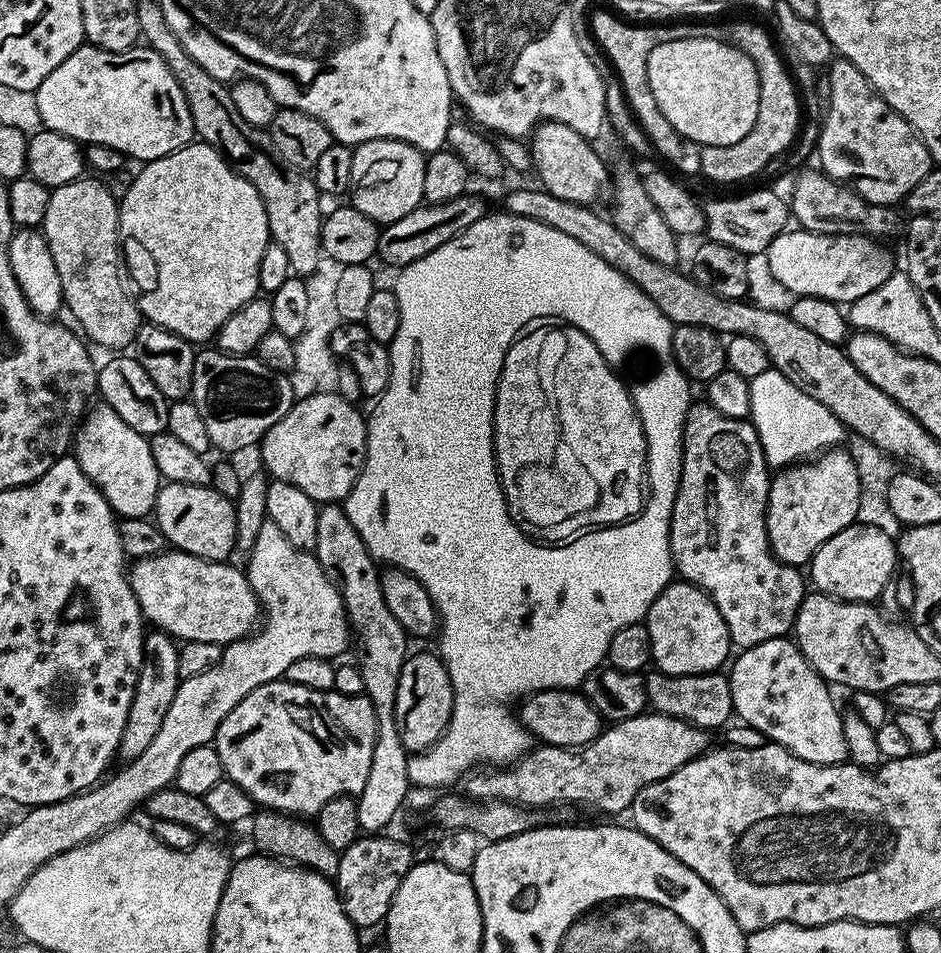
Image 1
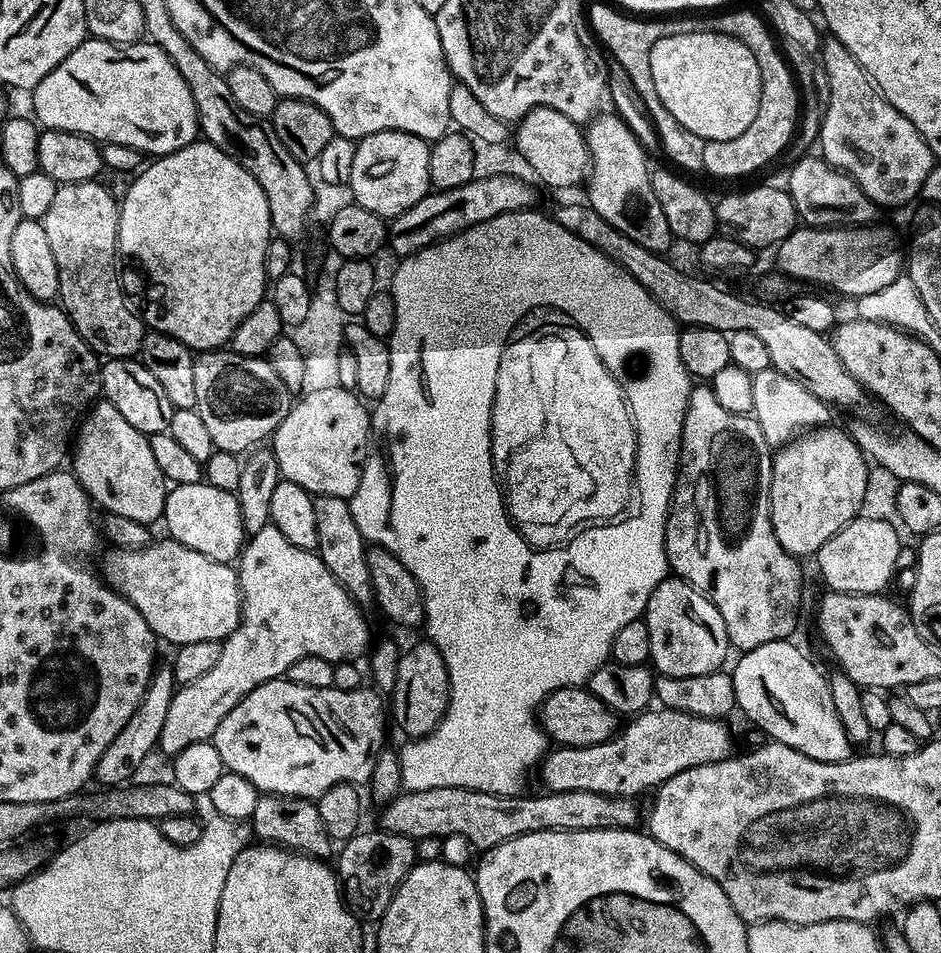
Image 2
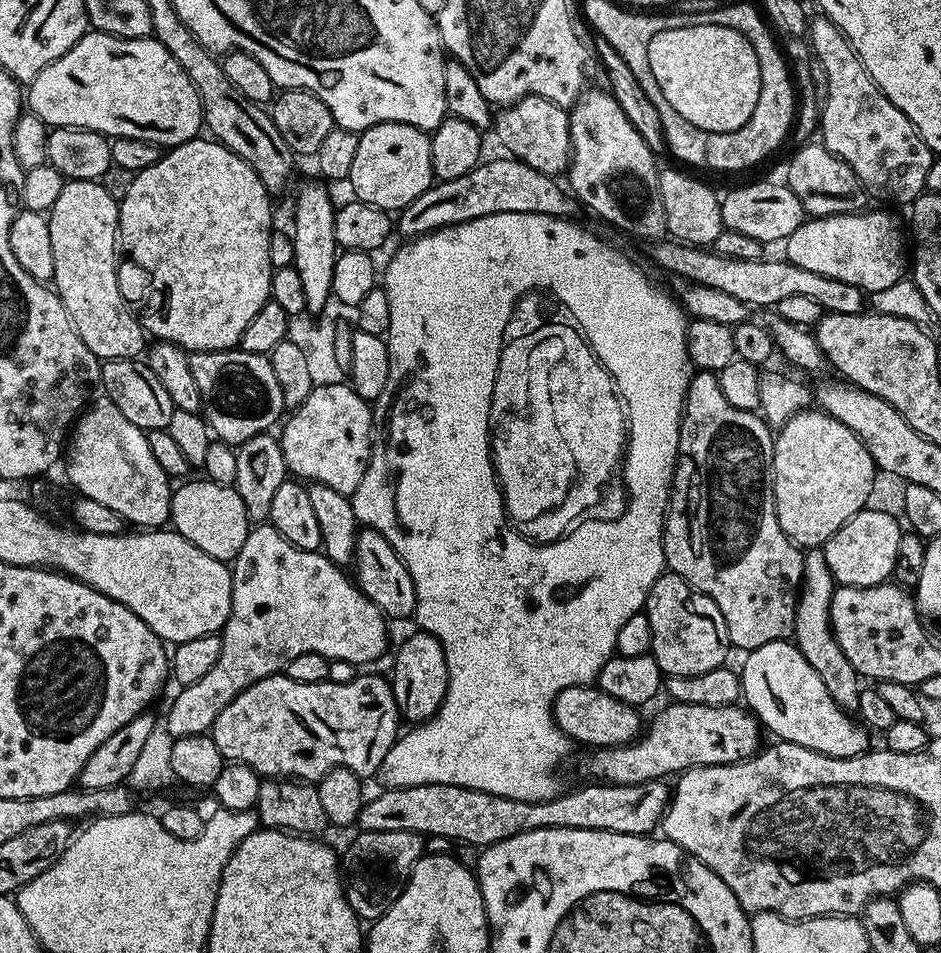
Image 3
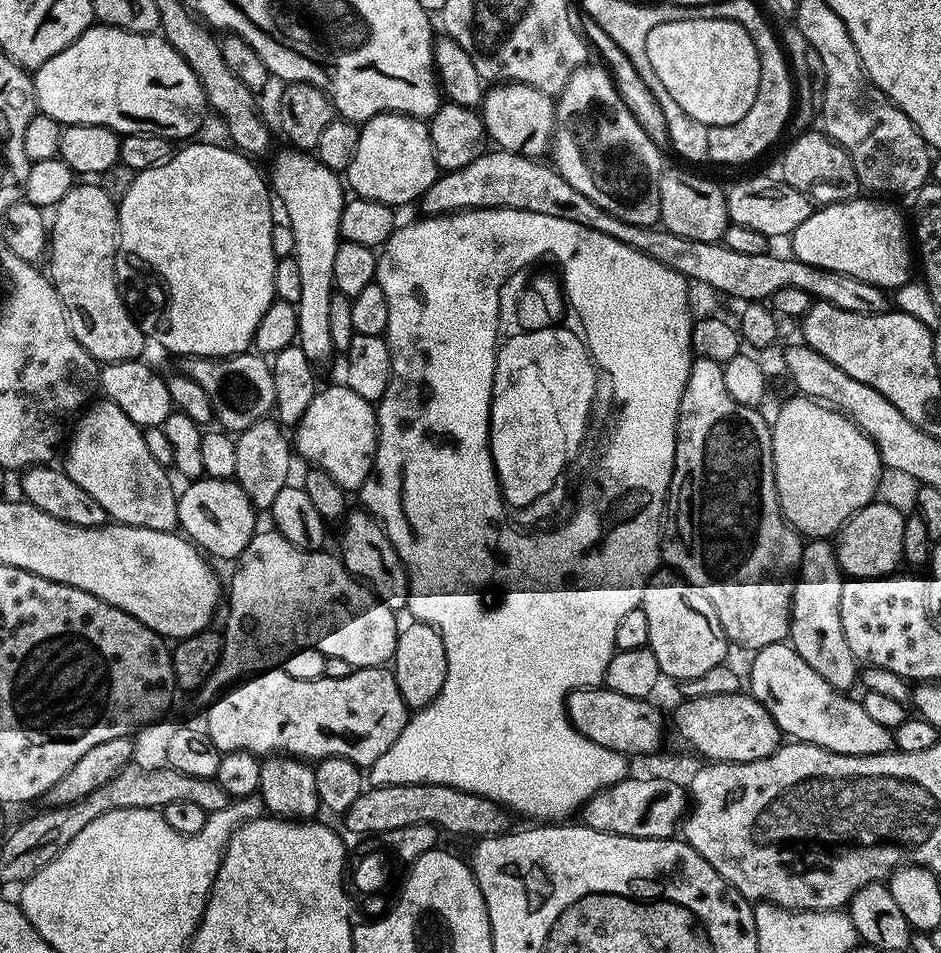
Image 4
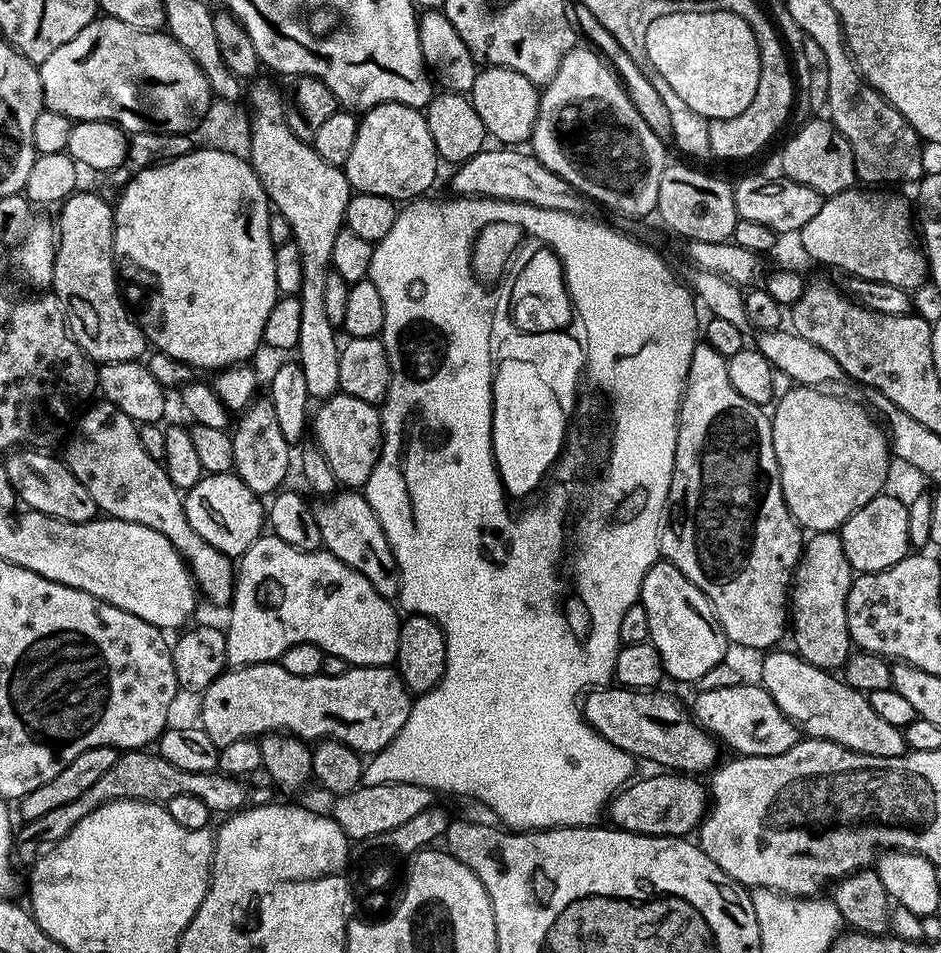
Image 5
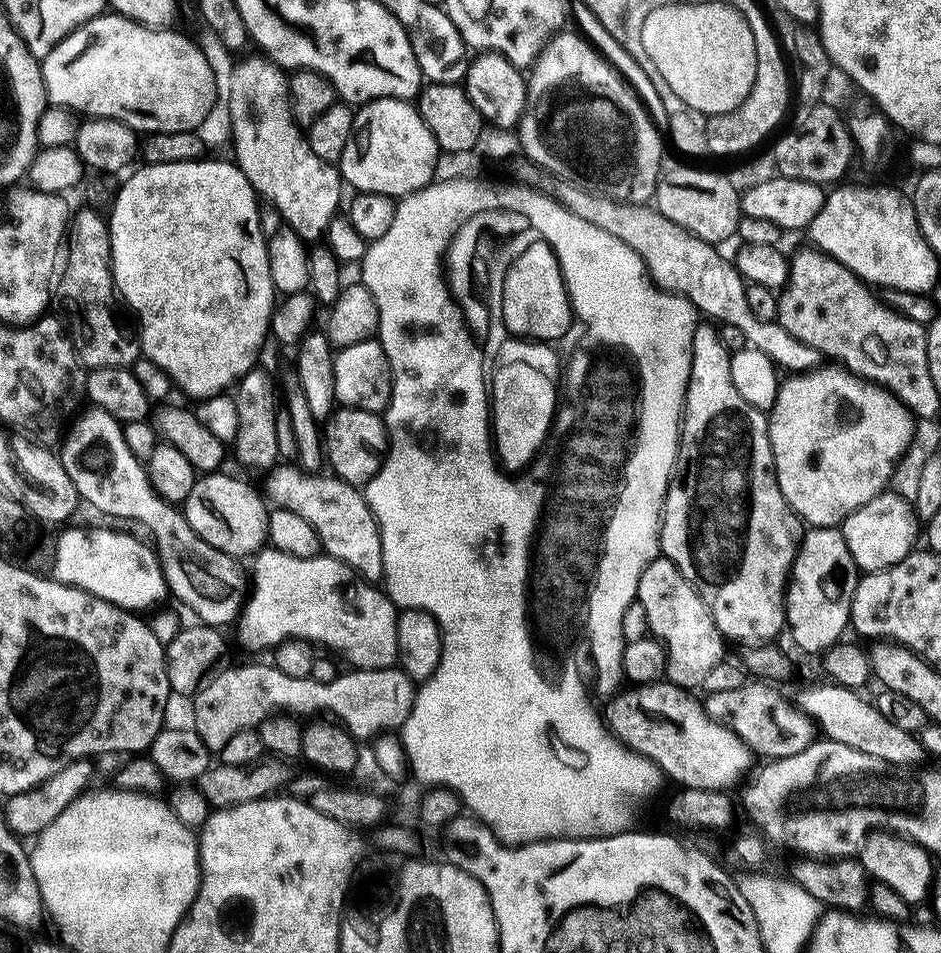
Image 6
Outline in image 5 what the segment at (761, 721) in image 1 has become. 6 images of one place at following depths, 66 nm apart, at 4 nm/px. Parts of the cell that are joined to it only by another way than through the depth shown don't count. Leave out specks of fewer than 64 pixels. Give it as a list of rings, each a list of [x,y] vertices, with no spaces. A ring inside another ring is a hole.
[[[772,650],[760,664],[759,683],[774,698],[778,710],[786,714],[800,729],[805,737],[817,740],[829,740],[849,748],[852,752],[861,752],[867,756],[894,758],[906,751],[904,734],[901,729],[890,726],[870,706],[867,695],[855,692],[843,679],[834,677],[823,668],[815,668],[803,660],[795,651],[780,652]]]

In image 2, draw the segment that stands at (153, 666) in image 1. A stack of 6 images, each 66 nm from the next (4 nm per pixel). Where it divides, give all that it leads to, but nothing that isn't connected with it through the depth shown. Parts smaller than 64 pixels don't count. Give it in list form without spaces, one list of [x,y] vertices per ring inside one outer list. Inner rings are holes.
[[[160,666],[152,673],[152,681],[148,684],[148,690],[144,694],[144,701],[134,710],[130,722],[122,726],[118,738],[106,746],[102,758],[98,758],[94,780],[100,786],[124,786],[133,779],[132,776],[144,764],[144,759],[153,751],[157,751],[162,734],[162,725],[166,723],[166,714],[170,710],[170,702],[177,690],[177,682],[172,677],[172,669],[168,666]]]

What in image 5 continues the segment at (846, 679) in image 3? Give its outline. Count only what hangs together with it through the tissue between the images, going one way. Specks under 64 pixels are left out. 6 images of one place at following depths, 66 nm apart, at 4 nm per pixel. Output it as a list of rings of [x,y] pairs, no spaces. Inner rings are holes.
[[[817,532],[805,539],[790,588],[790,632],[796,635],[795,651],[815,668],[843,669],[853,651],[846,622],[846,602],[853,579],[852,567],[836,532]]]

